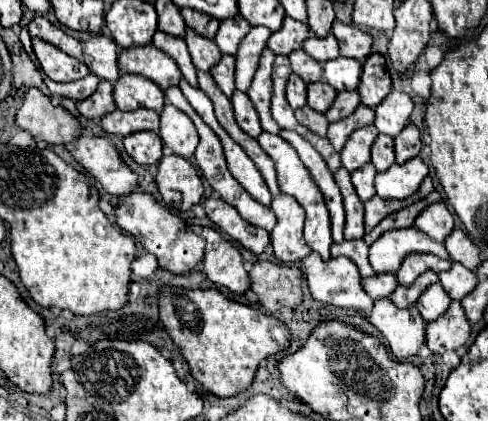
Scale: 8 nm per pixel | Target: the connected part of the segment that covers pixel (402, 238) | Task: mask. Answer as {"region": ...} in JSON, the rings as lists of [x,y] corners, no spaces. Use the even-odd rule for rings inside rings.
{"region":[[[415,228],[393,230],[383,234],[369,248],[369,262],[379,274],[395,274],[409,254],[433,254],[437,258],[449,260],[447,248],[439,242],[431,242],[431,238],[419,234]]]}

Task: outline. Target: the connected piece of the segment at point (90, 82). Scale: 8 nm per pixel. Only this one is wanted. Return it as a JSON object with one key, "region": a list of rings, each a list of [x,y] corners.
{"region":[[[89,74],[87,78],[75,80],[75,82],[71,82],[71,84],[57,84],[57,82],[49,80],[49,78],[45,78],[45,84],[47,84],[49,92],[55,94],[55,96],[65,96],[65,98],[71,98],[71,100],[81,102],[81,100],[85,100],[87,96],[91,96],[91,92],[97,90],[99,78],[97,78],[95,74]]]}

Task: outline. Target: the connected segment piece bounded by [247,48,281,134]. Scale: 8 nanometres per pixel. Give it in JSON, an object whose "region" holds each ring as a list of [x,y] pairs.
{"region":[[[269,48],[263,50],[261,54],[261,62],[259,62],[259,68],[255,72],[255,78],[253,78],[253,84],[247,92],[247,96],[251,98],[253,106],[257,108],[259,112],[259,120],[261,120],[261,126],[265,132],[271,132],[271,134],[279,134],[279,124],[271,118],[271,94],[273,94],[273,82],[271,82],[271,68],[273,68],[273,60],[275,60],[275,54],[271,54]]]}

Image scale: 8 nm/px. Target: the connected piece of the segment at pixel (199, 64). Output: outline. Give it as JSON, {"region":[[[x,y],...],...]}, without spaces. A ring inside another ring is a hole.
{"region":[[[187,28],[185,42],[189,46],[189,54],[197,70],[209,72],[215,66],[215,62],[221,60],[221,52],[215,46],[215,42],[209,38],[199,38],[199,34],[195,34],[191,28]]]}

